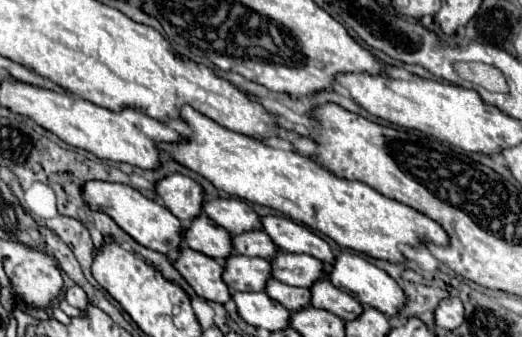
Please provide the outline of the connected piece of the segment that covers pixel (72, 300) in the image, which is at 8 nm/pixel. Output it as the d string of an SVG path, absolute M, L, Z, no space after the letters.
M72 286L66 290L66 302L74 308L86 308L88 306L88 298L86 298L86 292L80 288L80 286Z

